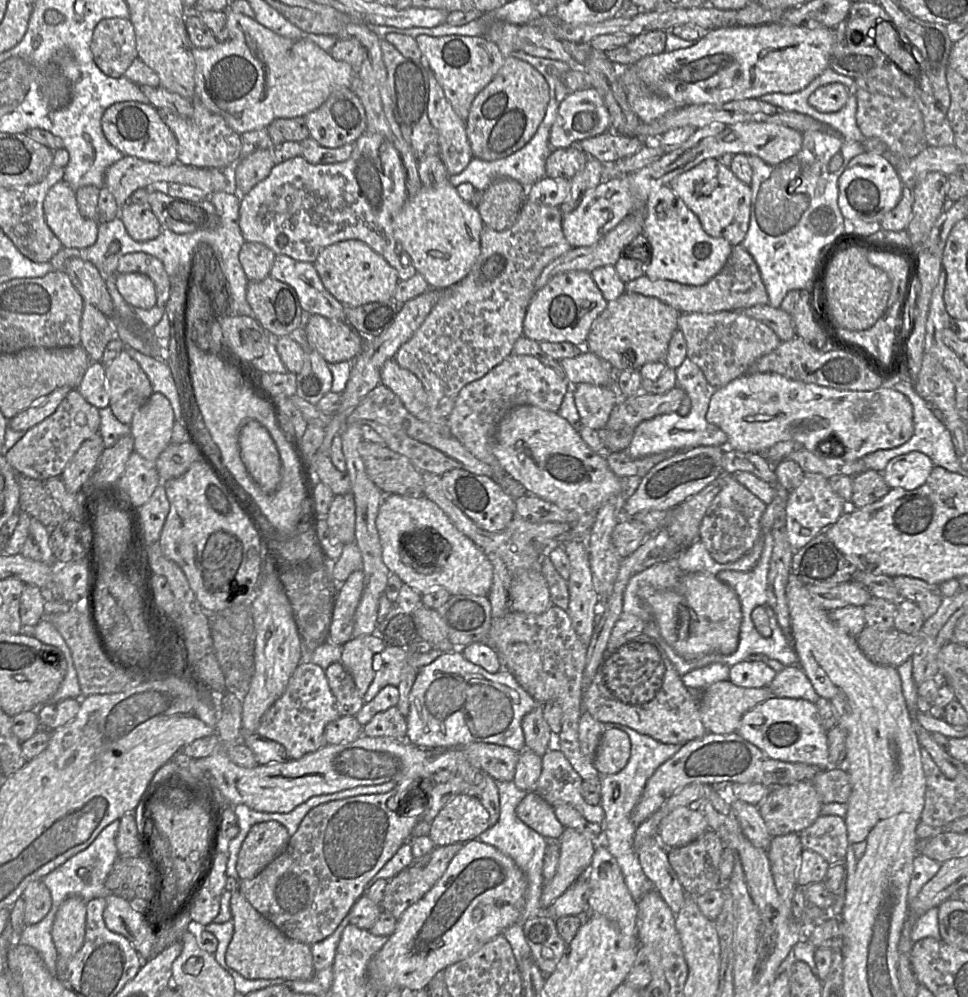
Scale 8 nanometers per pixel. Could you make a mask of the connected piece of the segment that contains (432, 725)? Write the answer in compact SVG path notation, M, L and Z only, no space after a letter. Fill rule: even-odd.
M461 649L444 652L417 671L409 703L406 740L413 745L452 749L470 743L489 743L517 752L525 749L522 719L539 705L512 673L503 669L489 673L468 661Z

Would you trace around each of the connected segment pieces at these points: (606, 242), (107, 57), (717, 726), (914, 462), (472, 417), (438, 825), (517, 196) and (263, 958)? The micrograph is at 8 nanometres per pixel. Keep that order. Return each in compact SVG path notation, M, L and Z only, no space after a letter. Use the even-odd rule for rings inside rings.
M644 209L628 215L613 229L607 232L598 242L593 245L572 248L550 262L540 273L535 281L535 291L544 287L555 275L567 271L588 271L606 266L615 265L623 255L624 248L637 236L643 235Z
M130 19L101 20L94 29L91 51L95 64L106 76L123 77L138 56Z
M728 680L718 681L701 689L698 710L707 732L729 734L736 731L747 711L772 697L767 686L744 688Z
M912 451L891 459L882 475L891 489L914 490L926 482L933 468L934 464L927 455Z
M511 354L482 378L465 385L459 392L453 410L447 418L451 435L455 437L477 459L491 466L494 471L502 470L493 453L495 433L500 421L517 406L531 405L543 410L558 412L570 383L563 375L543 365L530 355Z
M459 794L433 819L428 837L435 846L465 844L490 827L489 813L474 796Z
M512 178L495 179L477 205L484 226L496 231L513 226L526 201L526 192L527 187Z
M238 891L230 898L234 933L225 953L226 964L246 979L309 980L315 969L310 945L286 937L275 925L264 918Z

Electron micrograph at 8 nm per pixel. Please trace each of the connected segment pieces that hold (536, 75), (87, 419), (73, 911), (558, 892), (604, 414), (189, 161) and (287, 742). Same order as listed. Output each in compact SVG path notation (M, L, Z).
M506 57L493 80L475 97L465 121L474 158L495 161L524 147L543 121L550 100L546 78L529 63Z
M72 389L57 409L27 430L4 457L16 473L29 478L44 481L51 477L60 477L82 443L97 434L99 427L99 409L88 403L77 389Z
M68 897L59 906L51 928L58 957L71 957L83 945L86 926L86 902Z
M572 828L564 829L558 843L557 871L543 888L543 900L549 907L588 872L596 848L595 841Z
M588 383L574 388L574 402L581 426L602 431L610 413L621 399L614 386L598 386Z
M195 97L191 100L194 113L191 118L182 118L169 110L158 109L161 120L170 128L177 140L177 162L197 168L232 170L241 159L241 137L225 120L210 112Z
M301 662L289 678L283 694L262 716L255 733L283 746L289 759L299 759L327 744L324 729L338 717L337 700L324 669L312 662Z

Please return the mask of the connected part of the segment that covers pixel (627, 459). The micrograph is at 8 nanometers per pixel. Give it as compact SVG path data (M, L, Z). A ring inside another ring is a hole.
M627 451L607 454L609 468L620 479L637 476L643 478L655 465L677 452L661 452L642 458L632 458Z

